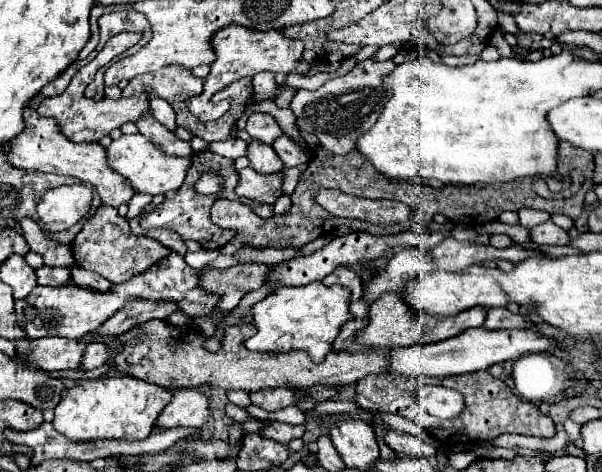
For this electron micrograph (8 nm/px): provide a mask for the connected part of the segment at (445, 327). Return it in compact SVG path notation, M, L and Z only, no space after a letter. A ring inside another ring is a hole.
M382 293L372 305L370 305L370 323L356 333L356 341L366 347L410 347L418 343L438 343L450 337L460 335L462 331L470 327L482 327L486 319L486 309L466 309L454 317L438 317L430 313L418 313L412 309L402 293Z

